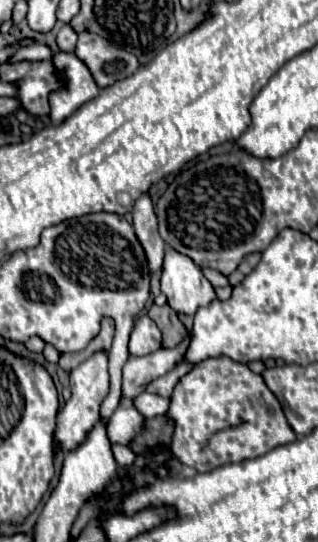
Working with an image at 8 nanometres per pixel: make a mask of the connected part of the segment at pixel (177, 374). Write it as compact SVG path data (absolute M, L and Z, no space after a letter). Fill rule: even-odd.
M179 364L179 366L175 366L175 368L173 368L171 372L167 372L165 376L159 376L157 380L149 382L147 392L159 394L159 396L171 396L171 390L173 390L173 386L177 384L177 380L179 380L185 372L189 372L191 368L193 368L193 364Z

